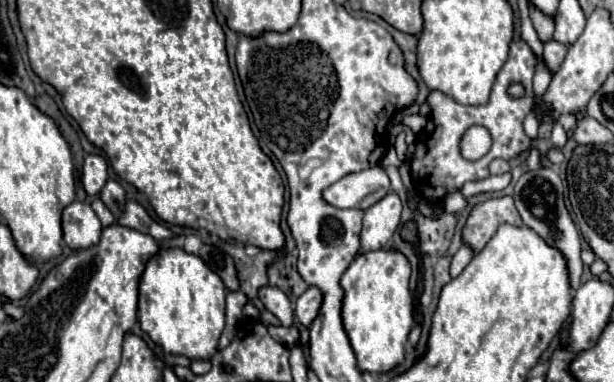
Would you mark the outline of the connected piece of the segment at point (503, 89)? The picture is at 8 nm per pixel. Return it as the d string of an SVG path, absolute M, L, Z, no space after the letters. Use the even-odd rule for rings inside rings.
M521 39L521 41L511 43L509 59L505 61L503 69L499 71L487 103L483 103L483 105L461 105L441 91L431 91L427 103L431 105L433 115L429 117L429 123L425 125L423 133L417 135L417 139L415 139L417 151L415 151L413 161L411 161L411 175L415 181L415 189L423 199L427 199L431 203L443 203L441 199L445 195L457 191L465 181L487 179L489 177L489 163L493 159L497 159L497 157L511 159L511 157L519 155L521 151L529 149L531 139L523 131L523 121L535 103L533 73L535 73L535 53ZM511 81L519 81L525 85L525 95L521 99L509 99L507 85ZM471 125L487 127L491 137L493 137L493 147L489 149L489 153L485 157L481 157L479 161L473 161L473 163L465 161L459 155L459 139L467 131L467 127L471 127Z

